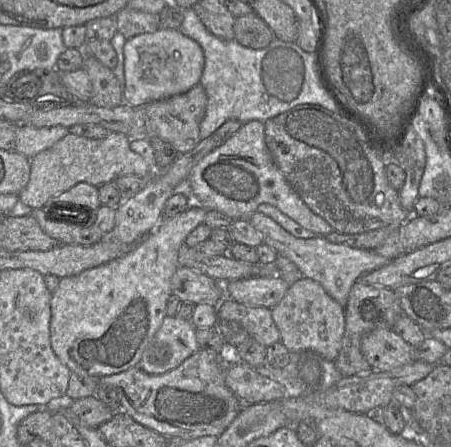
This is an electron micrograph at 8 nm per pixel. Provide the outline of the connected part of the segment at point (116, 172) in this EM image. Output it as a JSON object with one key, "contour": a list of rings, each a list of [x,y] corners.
{"contour":[[[110,132],[100,139],[89,139],[69,133],[30,159],[30,179],[18,194],[19,201],[31,208],[42,208],[49,198],[80,182],[99,187],[122,175],[149,178],[152,168],[142,156],[130,149],[130,140],[128,136],[117,132]]]}

